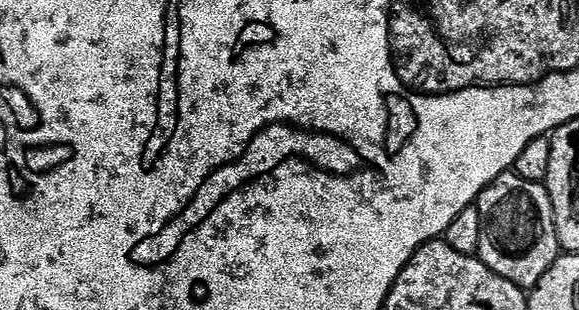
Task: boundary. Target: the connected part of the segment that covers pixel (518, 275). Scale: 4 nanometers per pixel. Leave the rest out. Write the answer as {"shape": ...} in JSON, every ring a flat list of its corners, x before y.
{"shape":[[506,174,481,191,475,206,481,219,477,256,495,270,495,274,507,278,507,282,532,290,563,252,548,188,544,183,536,184,522,176]]}

